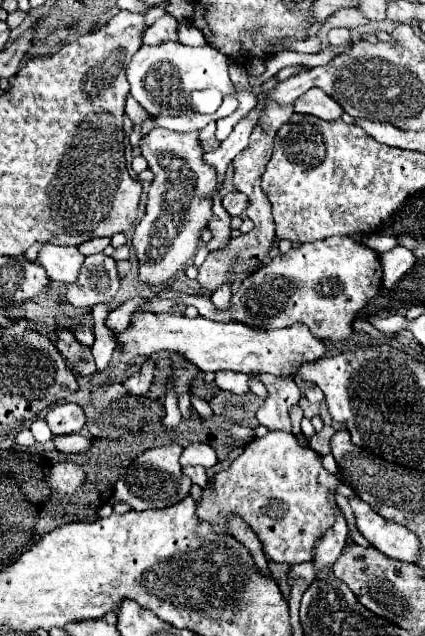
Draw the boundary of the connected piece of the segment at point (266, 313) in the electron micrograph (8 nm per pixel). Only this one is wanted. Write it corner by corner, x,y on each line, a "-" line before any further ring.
331,236
301,244
299,248
289,250
289,254
279,254
269,264
259,266
247,280
243,280
239,292
231,296
229,308
223,312
209,296
177,294
175,298
147,298
137,306
131,318
141,312
161,314
175,306
193,304
201,316
213,320
237,320
257,328
283,328
303,322
321,340
347,340
351,336
355,314
379,292
381,278
383,270
375,250
347,236

